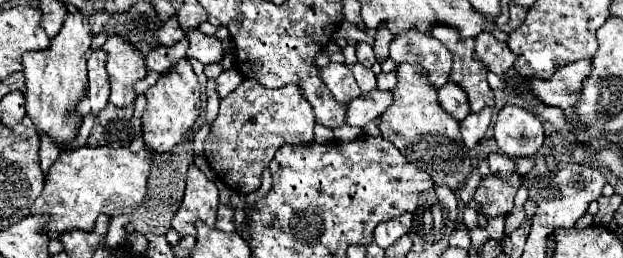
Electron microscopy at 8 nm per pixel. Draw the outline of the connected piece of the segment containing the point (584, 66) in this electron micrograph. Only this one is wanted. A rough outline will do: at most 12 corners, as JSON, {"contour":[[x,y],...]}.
{"contour":[[590,61],[560,67],[548,81],[528,77],[524,89],[544,105],[568,109],[590,75]]}

